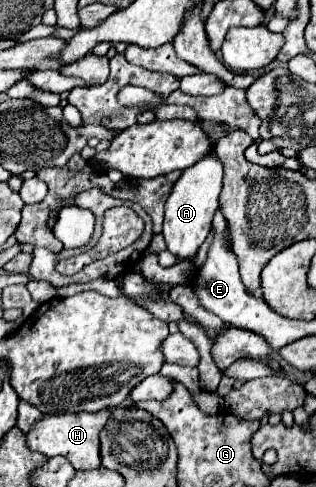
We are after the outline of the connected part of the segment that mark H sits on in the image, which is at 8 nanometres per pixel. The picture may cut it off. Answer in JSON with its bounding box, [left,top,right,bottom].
[26,411,108,471]

